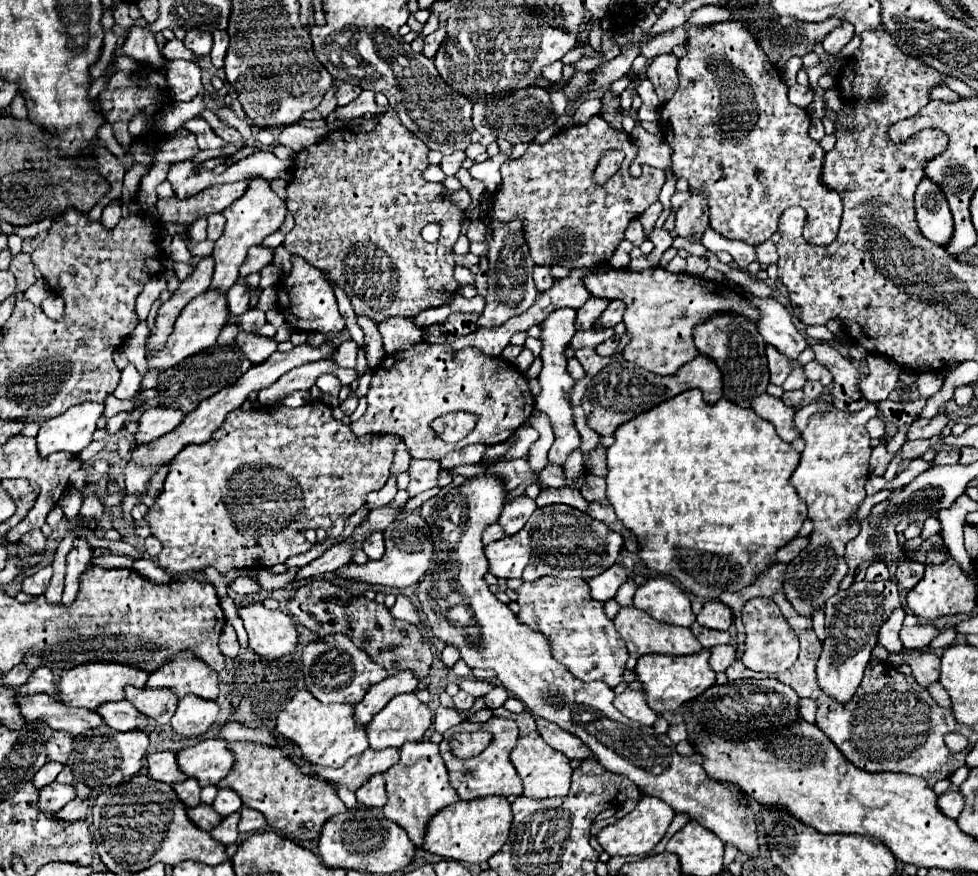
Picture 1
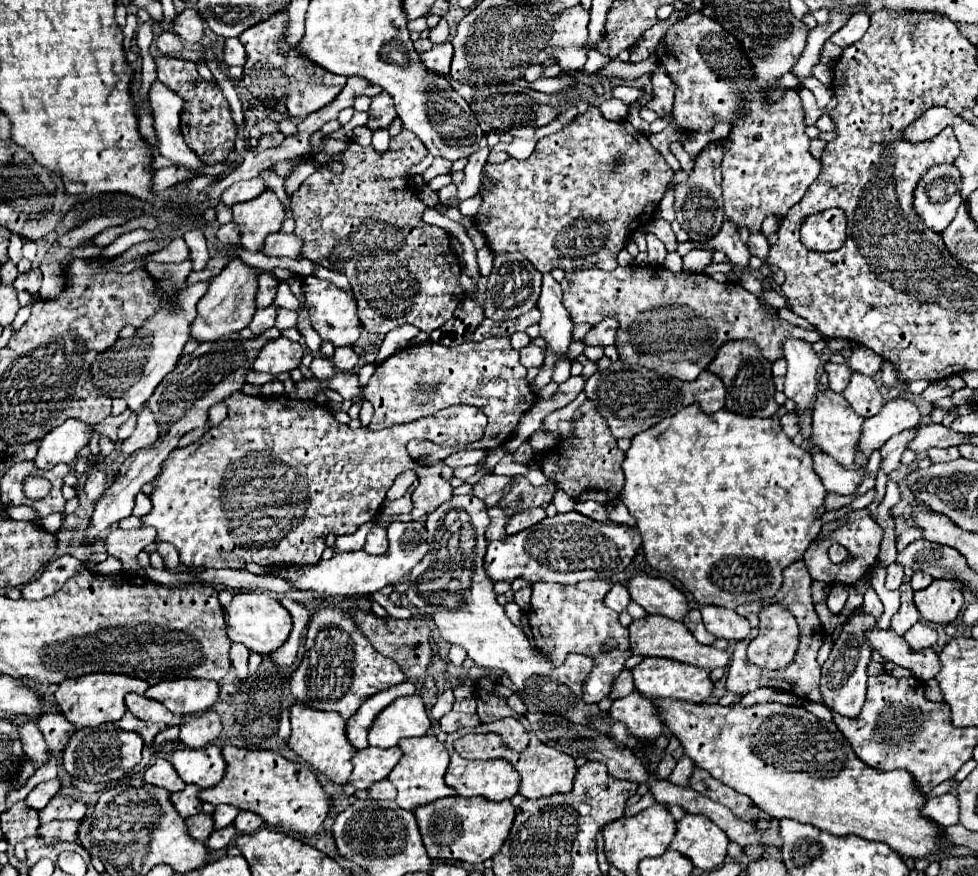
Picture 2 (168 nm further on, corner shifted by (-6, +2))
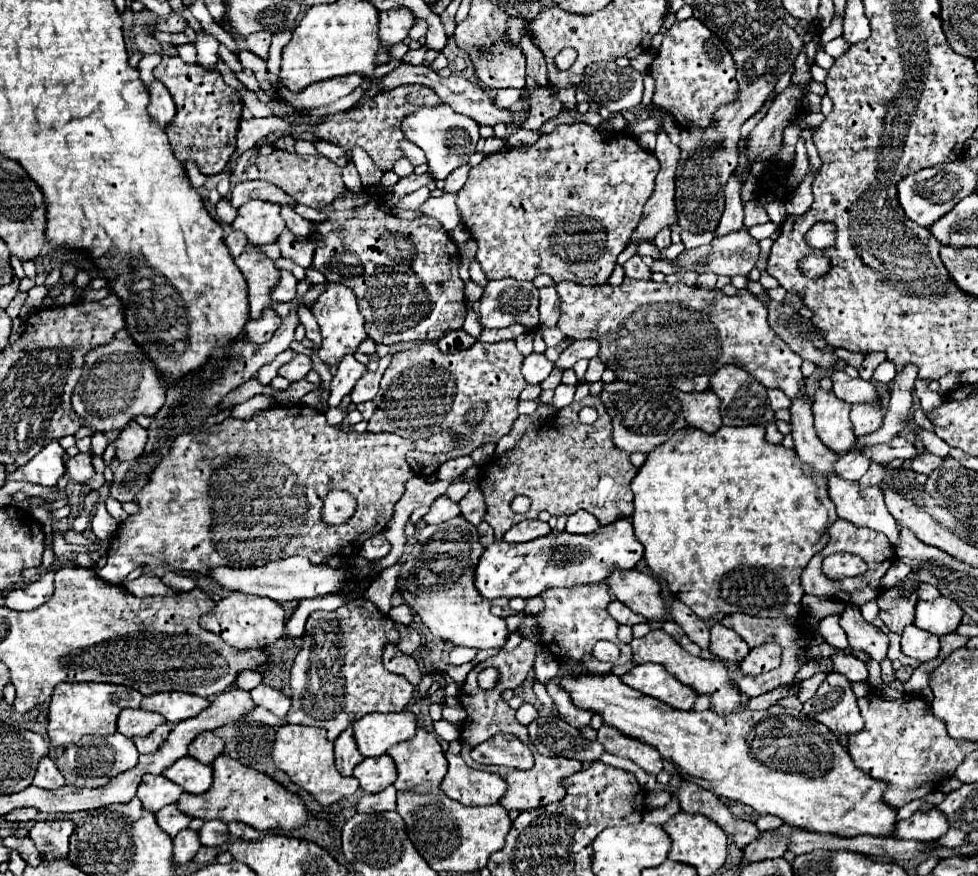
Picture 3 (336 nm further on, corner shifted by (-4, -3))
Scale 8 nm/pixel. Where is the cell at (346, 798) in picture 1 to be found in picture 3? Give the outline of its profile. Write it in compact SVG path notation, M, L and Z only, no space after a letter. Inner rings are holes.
M260 683L256 689L252 689L250 695L252 695L252 699L254 699L256 705L266 707L268 711L272 711L278 717L286 715L286 711L290 709L290 703L292 703L288 695L284 695L282 691L274 689L274 687L268 687L264 683Z

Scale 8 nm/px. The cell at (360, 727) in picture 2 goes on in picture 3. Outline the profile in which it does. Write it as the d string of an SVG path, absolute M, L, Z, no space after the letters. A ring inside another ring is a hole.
M350 727L334 741L334 765L336 769L344 775L344 777L350 777L354 767L358 763L362 763L364 757L360 755L358 747L354 745L354 737L350 733Z

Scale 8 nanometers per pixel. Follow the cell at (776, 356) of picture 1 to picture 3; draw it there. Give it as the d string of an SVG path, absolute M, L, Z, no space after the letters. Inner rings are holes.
M768 389L768 401L774 411L790 409L790 399L786 399L786 395L782 395L782 391L778 391L778 389Z

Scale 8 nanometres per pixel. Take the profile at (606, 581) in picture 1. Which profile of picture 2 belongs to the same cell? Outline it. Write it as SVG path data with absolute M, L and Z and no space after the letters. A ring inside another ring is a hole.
M614 582L612 588L610 588L610 592L608 592L606 598L604 598L604 604L606 604L608 608L612 608L614 612L624 612L626 606L628 606L628 602L630 602L630 594L628 594L626 584Z

